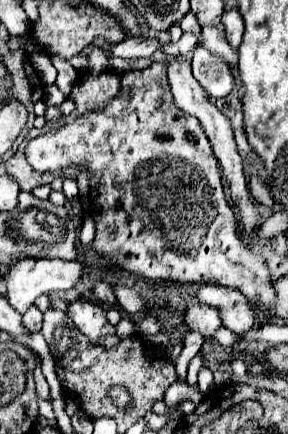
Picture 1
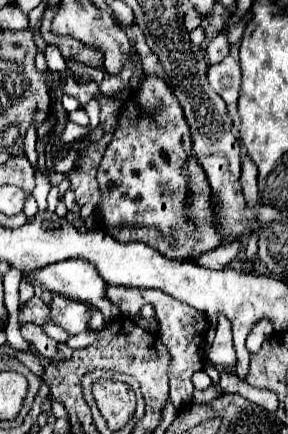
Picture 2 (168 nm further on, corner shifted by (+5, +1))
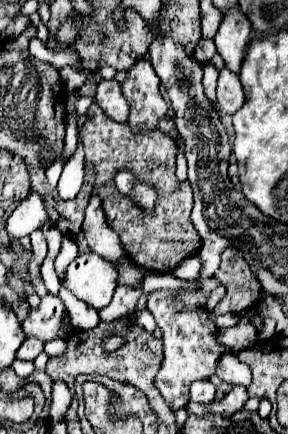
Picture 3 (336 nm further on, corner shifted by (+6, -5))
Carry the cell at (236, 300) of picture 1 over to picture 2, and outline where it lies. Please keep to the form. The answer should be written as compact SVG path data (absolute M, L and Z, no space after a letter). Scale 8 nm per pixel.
M219 314L215 342L209 350L209 360L213 364L223 364L223 368L229 368L235 364L235 348L233 348L233 334L231 334L231 322L225 314Z

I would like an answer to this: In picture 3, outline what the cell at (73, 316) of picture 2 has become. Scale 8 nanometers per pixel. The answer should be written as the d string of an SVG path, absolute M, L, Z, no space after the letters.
M44 296L36 308L30 308L26 318L20 322L26 338L38 338L42 342L54 338L66 338L68 332L62 328L64 304L58 296Z

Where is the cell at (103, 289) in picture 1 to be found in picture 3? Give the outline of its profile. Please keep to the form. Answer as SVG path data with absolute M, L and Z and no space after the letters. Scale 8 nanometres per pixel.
M156 290L148 296L148 310L152 312L158 328L164 332L164 362L154 378L154 386L166 400L166 404L172 410L184 408L190 400L188 388L194 380L206 380L216 372L216 364L222 358L222 354L228 352L224 344L218 342L218 328L212 320L210 310L206 308L174 308L172 290Z

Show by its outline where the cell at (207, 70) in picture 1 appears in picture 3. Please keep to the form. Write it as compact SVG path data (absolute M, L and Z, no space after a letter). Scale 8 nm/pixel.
M228 68L220 70L216 96L218 96L218 106L222 114L234 114L244 104L244 92L242 92L240 78L234 72L228 72Z

